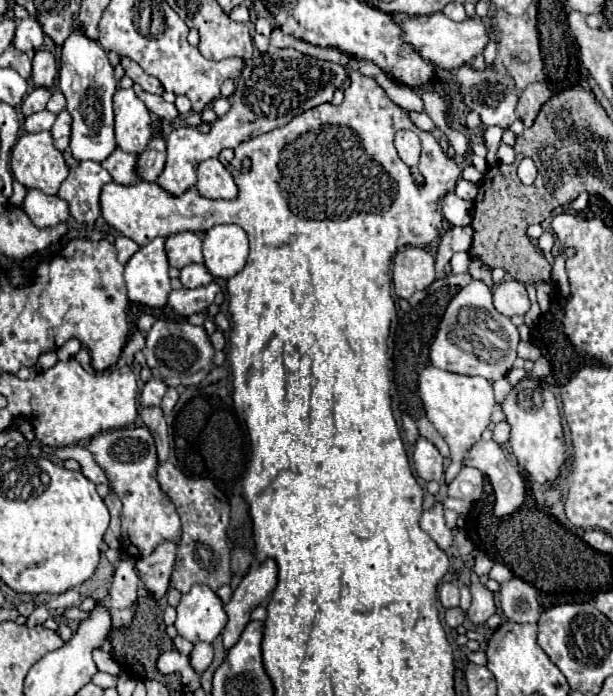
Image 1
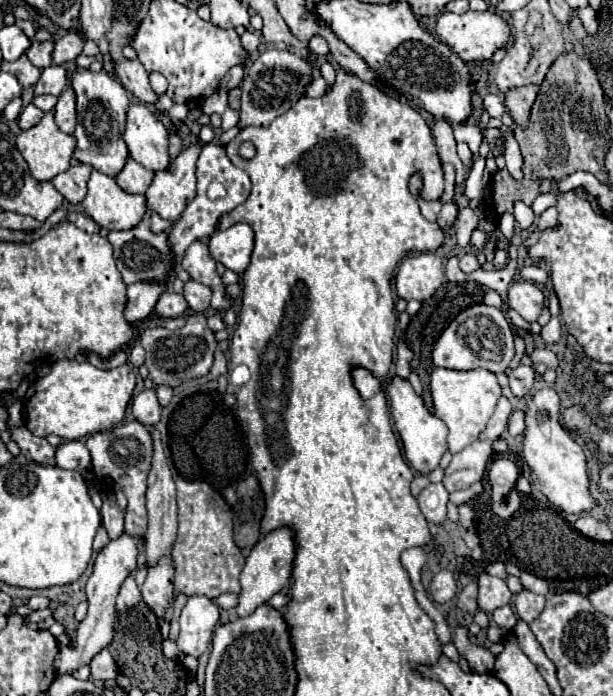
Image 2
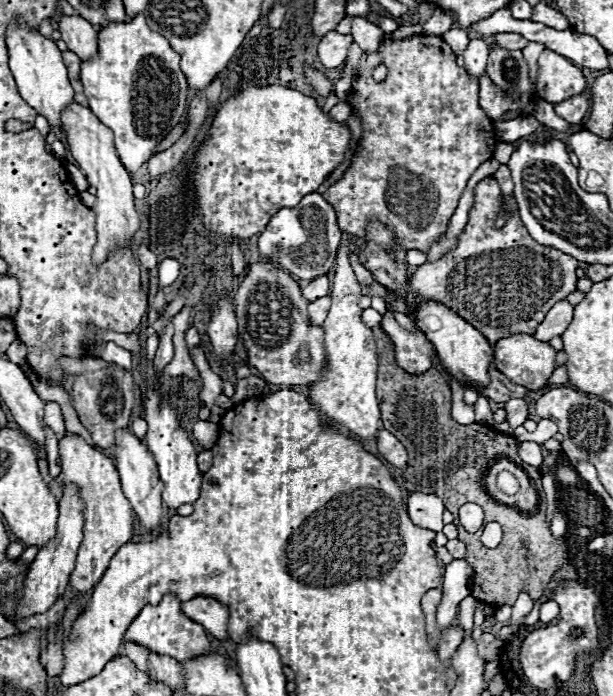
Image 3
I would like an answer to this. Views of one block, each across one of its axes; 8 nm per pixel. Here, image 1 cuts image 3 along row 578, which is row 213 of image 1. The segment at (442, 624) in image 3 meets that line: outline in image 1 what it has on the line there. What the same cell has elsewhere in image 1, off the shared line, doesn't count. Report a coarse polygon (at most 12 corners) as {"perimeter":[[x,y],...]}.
{"perimeter":[[454,192],[442,198],[444,218],[454,226],[468,226],[472,206]]}

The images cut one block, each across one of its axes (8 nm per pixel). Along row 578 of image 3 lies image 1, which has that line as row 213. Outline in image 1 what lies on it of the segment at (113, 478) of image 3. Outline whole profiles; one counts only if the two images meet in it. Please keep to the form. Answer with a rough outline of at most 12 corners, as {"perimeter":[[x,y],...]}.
{"perimeter":[[80,162],[58,198],[70,216],[92,226],[100,216],[100,188],[112,176],[98,162]]}

